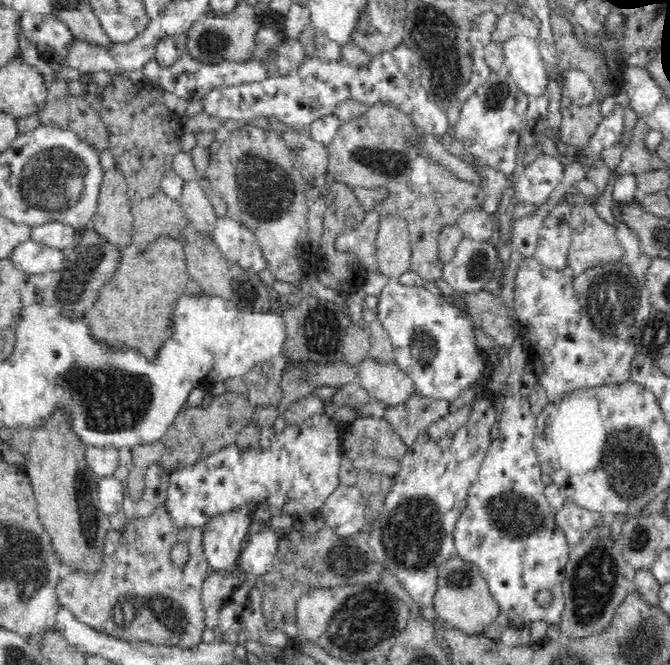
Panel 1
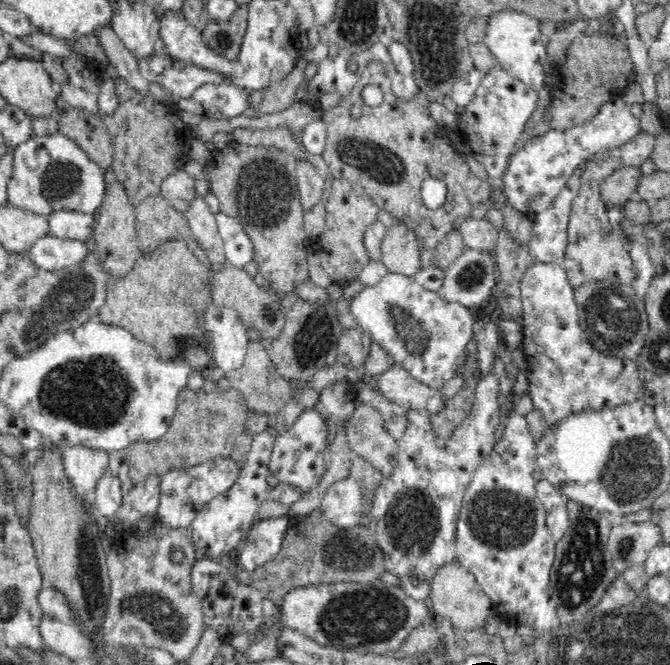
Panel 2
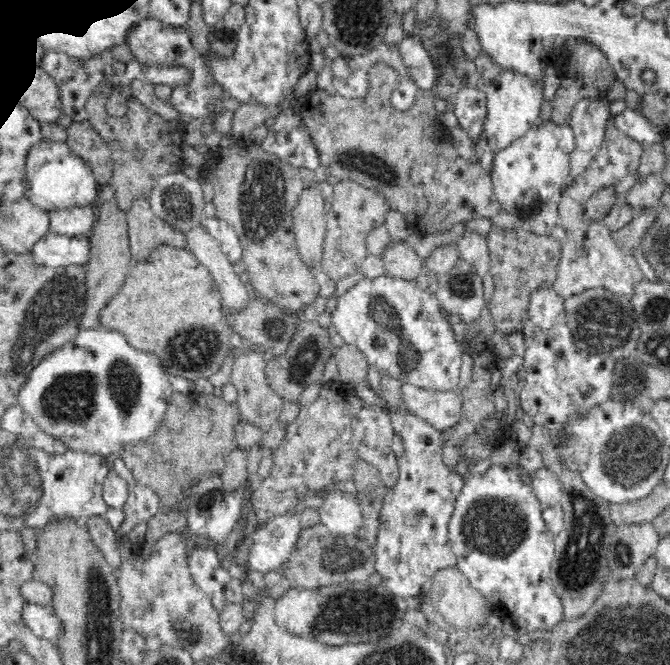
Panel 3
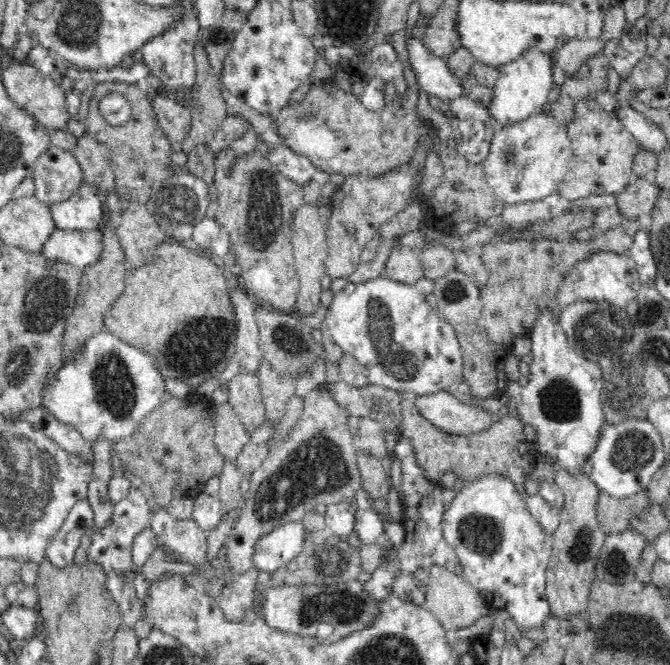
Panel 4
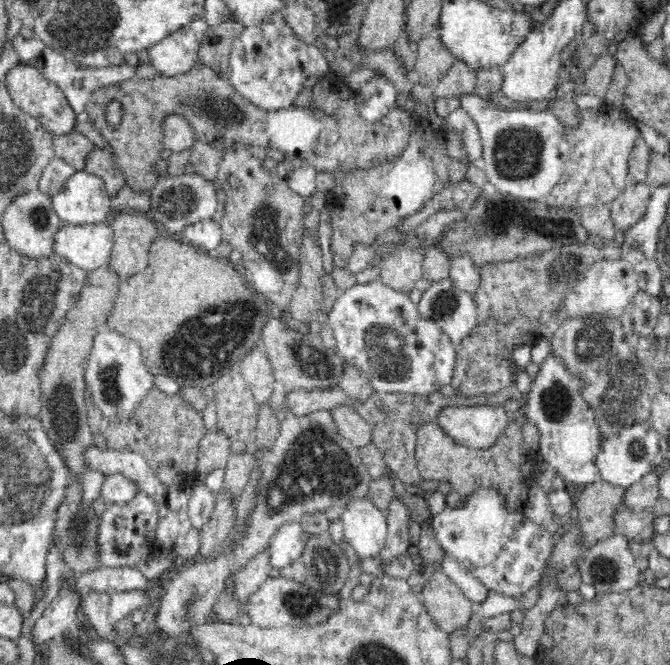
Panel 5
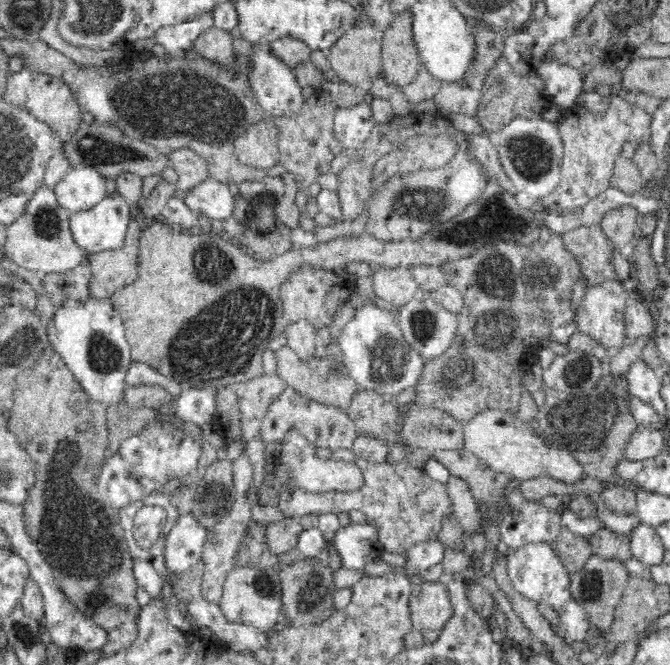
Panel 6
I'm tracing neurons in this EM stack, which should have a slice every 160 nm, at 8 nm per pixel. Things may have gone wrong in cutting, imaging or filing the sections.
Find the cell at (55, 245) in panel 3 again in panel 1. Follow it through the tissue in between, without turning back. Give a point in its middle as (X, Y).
(31, 256)

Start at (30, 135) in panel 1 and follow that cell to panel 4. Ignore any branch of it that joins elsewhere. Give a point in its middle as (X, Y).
(58, 174)

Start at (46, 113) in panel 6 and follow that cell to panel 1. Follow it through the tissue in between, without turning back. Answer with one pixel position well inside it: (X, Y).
(18, 88)

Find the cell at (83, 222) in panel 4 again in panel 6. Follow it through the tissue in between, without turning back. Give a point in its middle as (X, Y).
(83, 188)

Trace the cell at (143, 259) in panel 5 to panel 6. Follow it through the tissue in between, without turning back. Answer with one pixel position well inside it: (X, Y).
(110, 271)

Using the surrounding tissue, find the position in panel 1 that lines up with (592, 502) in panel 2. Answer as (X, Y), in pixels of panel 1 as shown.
(595, 493)

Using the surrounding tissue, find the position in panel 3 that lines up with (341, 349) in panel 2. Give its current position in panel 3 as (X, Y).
(341, 356)

